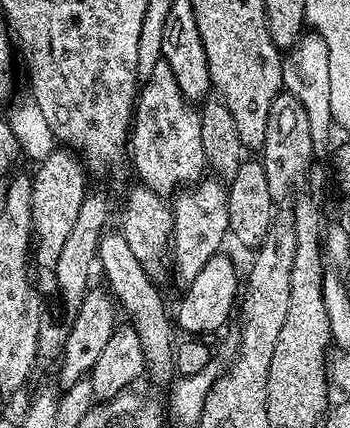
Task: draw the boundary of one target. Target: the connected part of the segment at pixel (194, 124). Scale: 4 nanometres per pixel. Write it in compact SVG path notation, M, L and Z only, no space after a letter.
M160 66L140 85L131 129L131 160L142 185L162 194L173 194L190 184L197 183L206 175L207 165L203 154L203 137L199 131L200 111L179 90L175 74Z

